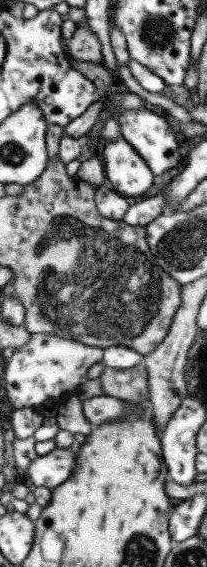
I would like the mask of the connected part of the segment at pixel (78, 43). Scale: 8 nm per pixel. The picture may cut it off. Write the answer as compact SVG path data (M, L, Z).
M87 20L78 23L72 39L68 39L66 54L75 60L98 63L104 60L102 42L97 33L92 31Z

